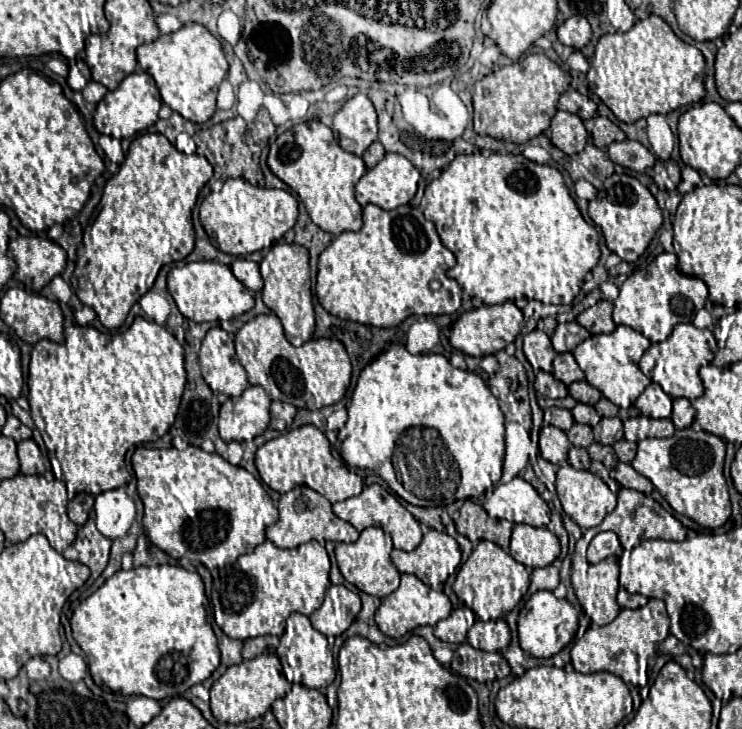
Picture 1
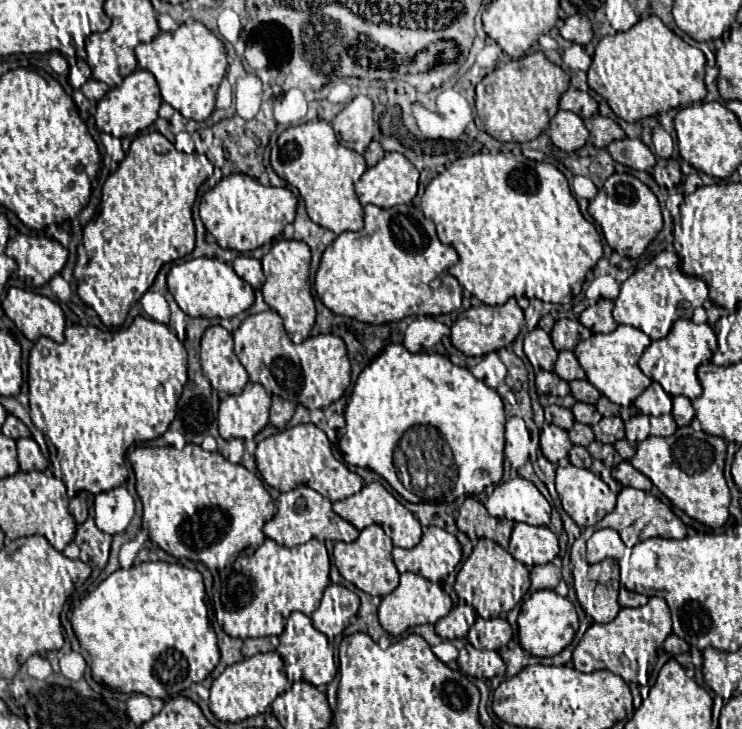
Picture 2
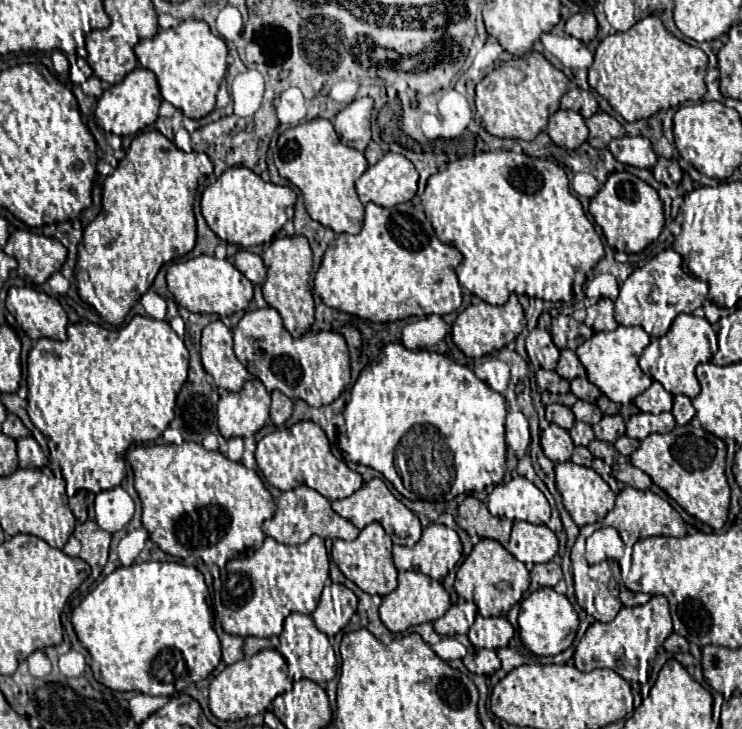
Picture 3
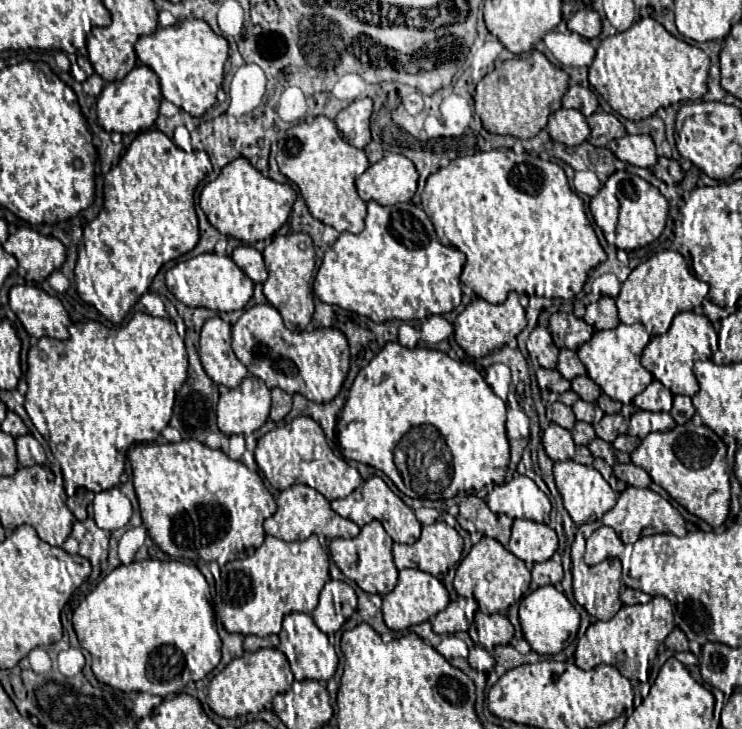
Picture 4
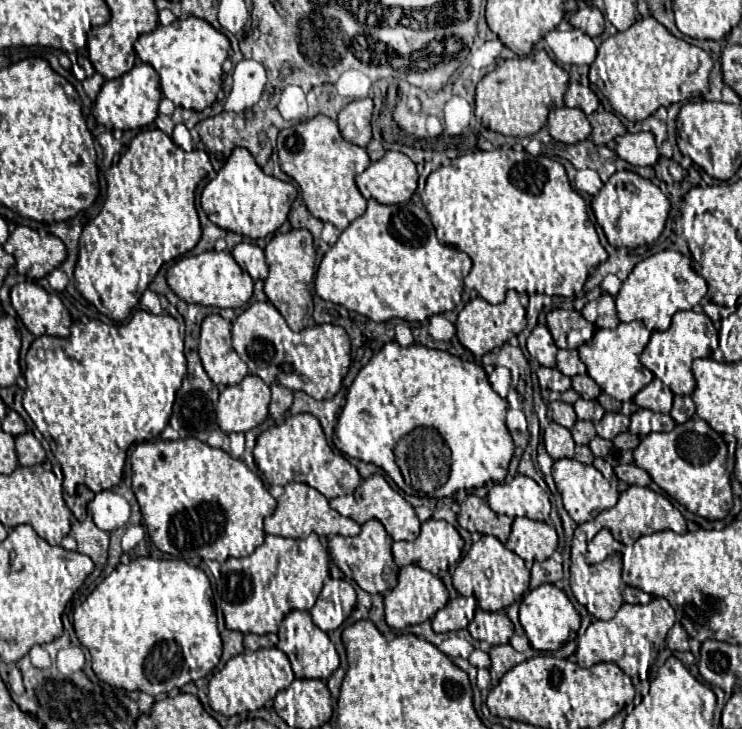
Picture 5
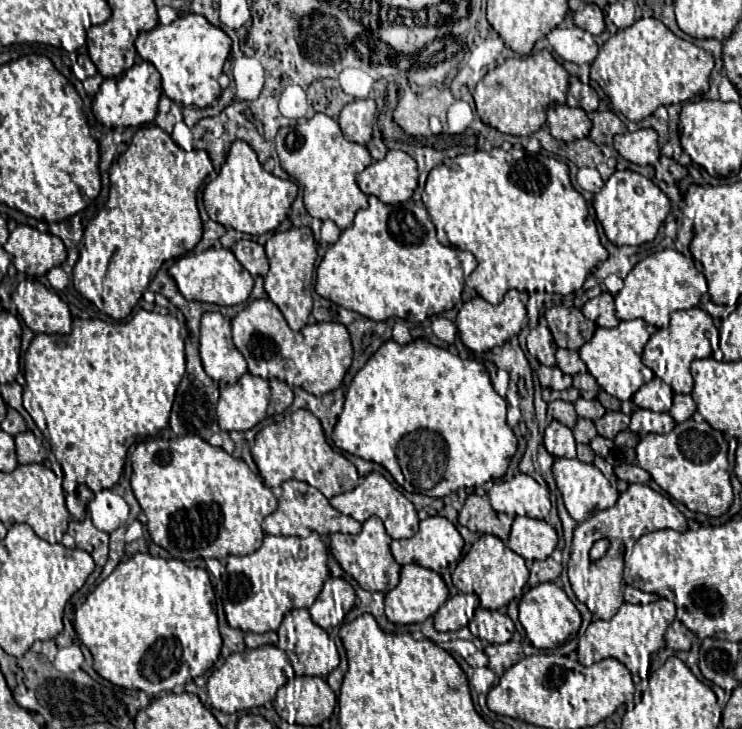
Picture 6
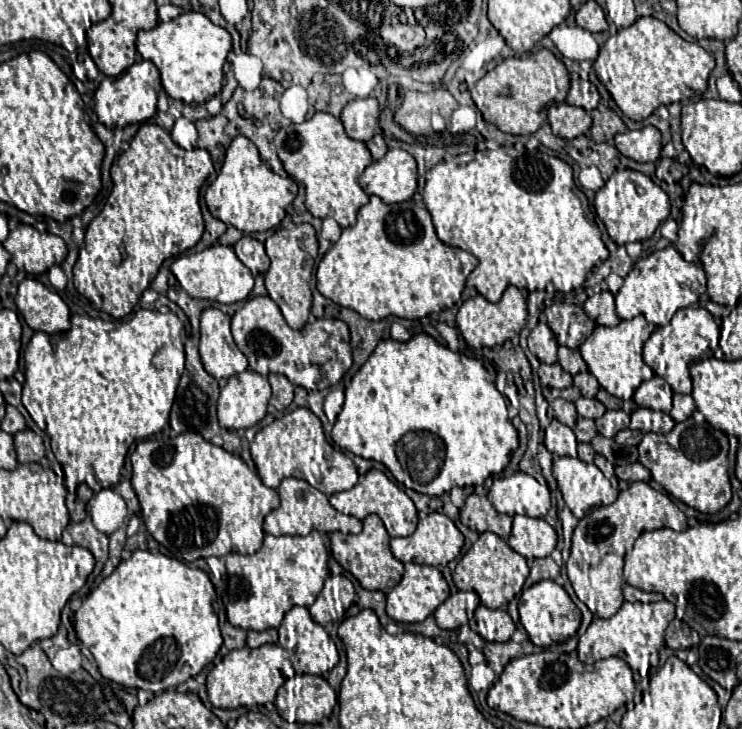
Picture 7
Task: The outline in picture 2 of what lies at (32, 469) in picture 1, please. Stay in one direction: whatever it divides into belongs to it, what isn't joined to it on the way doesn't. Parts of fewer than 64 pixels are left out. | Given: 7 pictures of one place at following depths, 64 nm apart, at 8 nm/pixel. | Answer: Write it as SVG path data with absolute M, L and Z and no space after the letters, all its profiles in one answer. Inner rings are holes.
M20 438L18 442L18 462L22 472L32 472L32 470L44 470L48 466L46 458L42 456L38 444L32 438Z

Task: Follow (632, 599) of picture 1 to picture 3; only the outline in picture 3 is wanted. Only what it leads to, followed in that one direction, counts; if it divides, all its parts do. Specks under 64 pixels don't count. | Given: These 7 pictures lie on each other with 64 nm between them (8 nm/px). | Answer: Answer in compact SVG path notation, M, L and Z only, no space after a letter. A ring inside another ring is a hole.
M620 588L620 600L624 606L640 606L640 604L646 604L650 596L642 592L632 592L628 588Z

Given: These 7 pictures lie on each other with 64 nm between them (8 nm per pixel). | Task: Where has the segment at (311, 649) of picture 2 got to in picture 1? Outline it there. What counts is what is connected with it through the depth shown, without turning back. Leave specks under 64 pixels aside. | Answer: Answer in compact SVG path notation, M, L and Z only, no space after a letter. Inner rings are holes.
M294 612L288 618L286 630L280 637L280 644L276 649L276 654L280 658L282 672L284 672L284 676L291 684L294 684L294 678L302 678L301 683L304 686L318 690L318 688L326 688L336 678L334 654L327 637L320 634L318 630L314 630L308 616L304 616L304 614Z

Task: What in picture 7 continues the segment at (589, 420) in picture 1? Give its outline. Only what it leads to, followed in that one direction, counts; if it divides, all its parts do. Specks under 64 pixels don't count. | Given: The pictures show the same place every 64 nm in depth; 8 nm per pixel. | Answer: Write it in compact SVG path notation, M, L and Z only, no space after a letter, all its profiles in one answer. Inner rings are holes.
M578 398L576 402L576 410L578 410L578 414L582 416L582 418L592 418L592 420L596 420L596 418L600 418L604 412L606 412L606 408L604 408L604 404L602 402L598 402L596 398Z

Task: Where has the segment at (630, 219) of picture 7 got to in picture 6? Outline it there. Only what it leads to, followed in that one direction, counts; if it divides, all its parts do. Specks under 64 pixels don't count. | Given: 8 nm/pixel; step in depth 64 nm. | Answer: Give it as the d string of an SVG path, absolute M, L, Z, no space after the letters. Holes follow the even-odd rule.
M618 170L594 196L594 210L612 244L640 246L644 242L654 240L654 236L658 234L664 218L668 216L670 200L652 180L644 178L642 174L632 170Z

